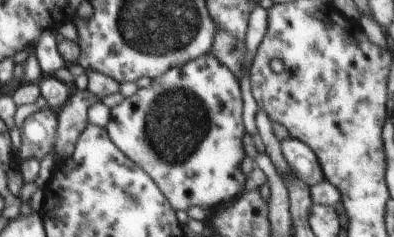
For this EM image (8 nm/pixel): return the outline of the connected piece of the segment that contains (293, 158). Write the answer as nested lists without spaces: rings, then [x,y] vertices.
[[[296,138],[285,139],[281,143],[281,152],[291,171],[310,188],[325,179],[314,150]]]

